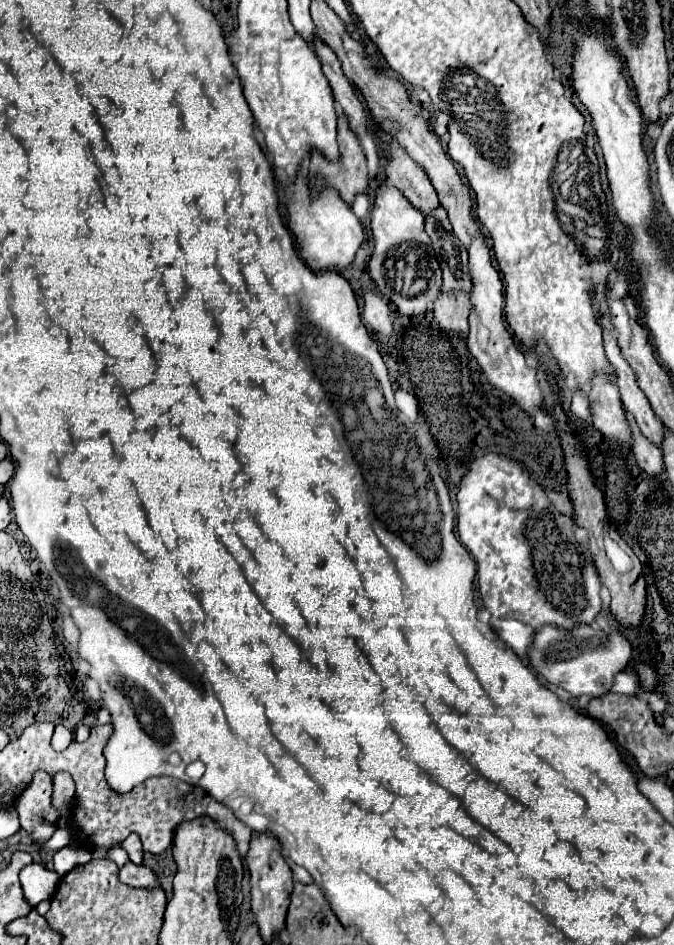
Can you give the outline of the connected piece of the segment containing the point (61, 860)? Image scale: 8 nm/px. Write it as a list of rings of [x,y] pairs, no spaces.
[[[63,847],[55,853],[53,863],[55,863],[55,871],[63,877],[65,873],[69,873],[73,867],[79,865],[79,851],[75,851],[71,847]]]

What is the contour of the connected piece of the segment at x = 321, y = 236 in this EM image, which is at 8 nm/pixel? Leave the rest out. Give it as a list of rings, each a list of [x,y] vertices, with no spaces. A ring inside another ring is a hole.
[[[301,177],[295,183],[289,183],[289,191],[293,193],[293,199],[289,199],[289,207],[287,207],[289,229],[295,233],[297,247],[305,263],[317,273],[327,269],[349,267],[355,259],[357,249],[365,239],[363,227],[349,209],[349,205],[341,201],[341,197],[333,189],[325,189],[319,197],[313,199],[309,195],[307,183]]]

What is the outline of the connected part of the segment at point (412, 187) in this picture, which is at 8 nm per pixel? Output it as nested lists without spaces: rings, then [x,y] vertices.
[[[391,145],[387,151],[387,179],[397,187],[417,209],[423,213],[433,213],[439,203],[435,187],[429,183],[425,171],[405,153],[403,147]]]

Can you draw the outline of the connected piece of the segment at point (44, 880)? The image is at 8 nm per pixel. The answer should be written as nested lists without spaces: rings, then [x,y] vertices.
[[[39,863],[27,865],[21,871],[19,879],[21,879],[23,895],[33,907],[37,907],[43,899],[51,899],[59,881],[55,871],[49,871]]]

